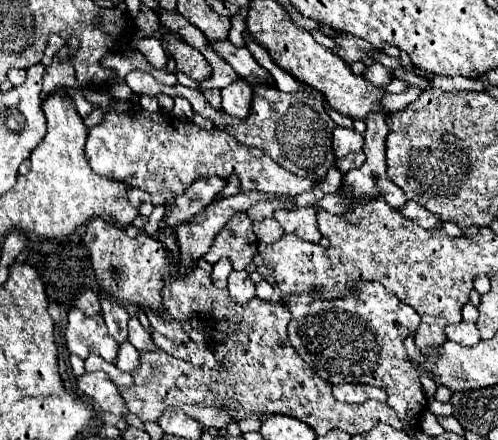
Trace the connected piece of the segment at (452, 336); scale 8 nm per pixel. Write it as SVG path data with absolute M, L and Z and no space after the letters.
M458 322L458 324L450 324L446 326L446 338L452 342L458 342L460 346L476 346L480 342L480 334L478 328L474 324L468 322Z

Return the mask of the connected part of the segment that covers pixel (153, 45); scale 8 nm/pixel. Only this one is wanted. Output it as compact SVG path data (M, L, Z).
M154 37L144 38L139 40L137 45L138 50L149 50L144 52L149 64L158 69L166 69L167 57L163 48L161 47L160 40Z

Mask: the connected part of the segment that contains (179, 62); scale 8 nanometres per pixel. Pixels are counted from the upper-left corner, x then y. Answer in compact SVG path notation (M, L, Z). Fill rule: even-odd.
M170 34L164 36L162 46L164 46L166 52L170 52L174 56L178 70L184 72L186 76L190 76L198 82L202 82L204 78L210 76L210 66L206 62L206 58L196 48L174 40L174 36L170 36Z

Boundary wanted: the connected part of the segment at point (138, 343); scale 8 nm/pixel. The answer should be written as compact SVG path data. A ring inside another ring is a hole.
M136 316L130 318L130 322L128 322L128 330L130 330L130 334L128 334L128 342L130 342L136 350L140 350L140 352L156 352L156 350L158 350L158 346L152 342L150 332L142 328L142 324L138 322Z

